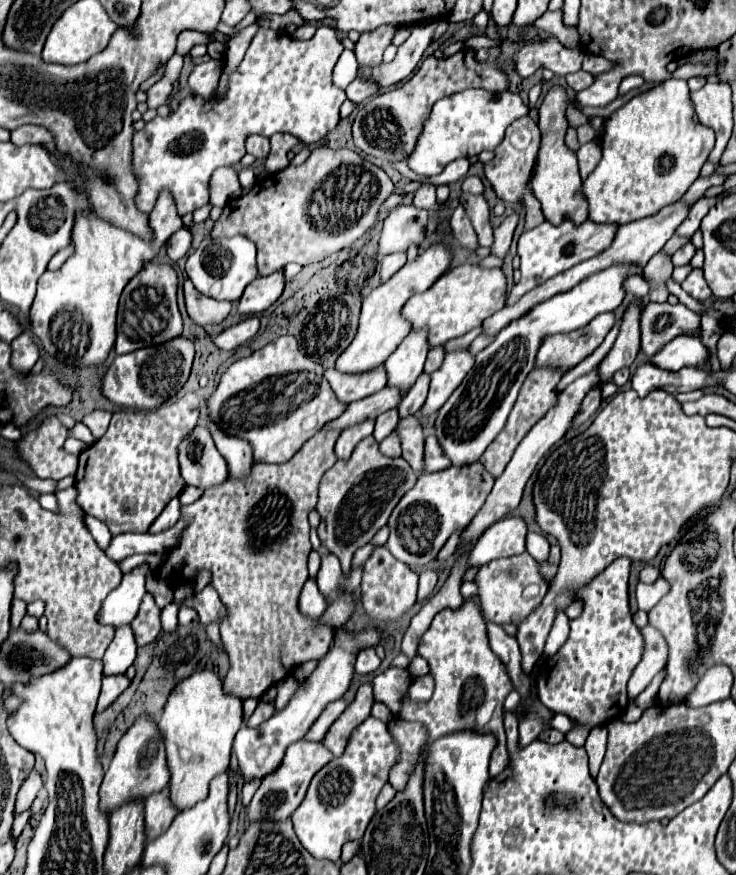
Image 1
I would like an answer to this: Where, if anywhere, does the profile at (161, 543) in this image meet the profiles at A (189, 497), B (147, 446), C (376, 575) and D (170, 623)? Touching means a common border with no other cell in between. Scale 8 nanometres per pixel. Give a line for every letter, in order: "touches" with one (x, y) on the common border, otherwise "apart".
A: apart
B: touches (130, 532)
C: apart
D: apart

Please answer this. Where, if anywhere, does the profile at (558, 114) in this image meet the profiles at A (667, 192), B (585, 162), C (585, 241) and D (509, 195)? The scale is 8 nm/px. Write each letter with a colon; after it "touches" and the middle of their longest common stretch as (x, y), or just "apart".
A: touches (586, 198)
B: touches (578, 165)
C: touches (563, 219)
D: touches (533, 171)

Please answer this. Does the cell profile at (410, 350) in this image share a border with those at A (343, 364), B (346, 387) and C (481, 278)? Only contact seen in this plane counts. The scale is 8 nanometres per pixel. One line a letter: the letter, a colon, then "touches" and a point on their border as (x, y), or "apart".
A: touches (396, 348)
B: touches (385, 374)
C: touches (425, 336)

